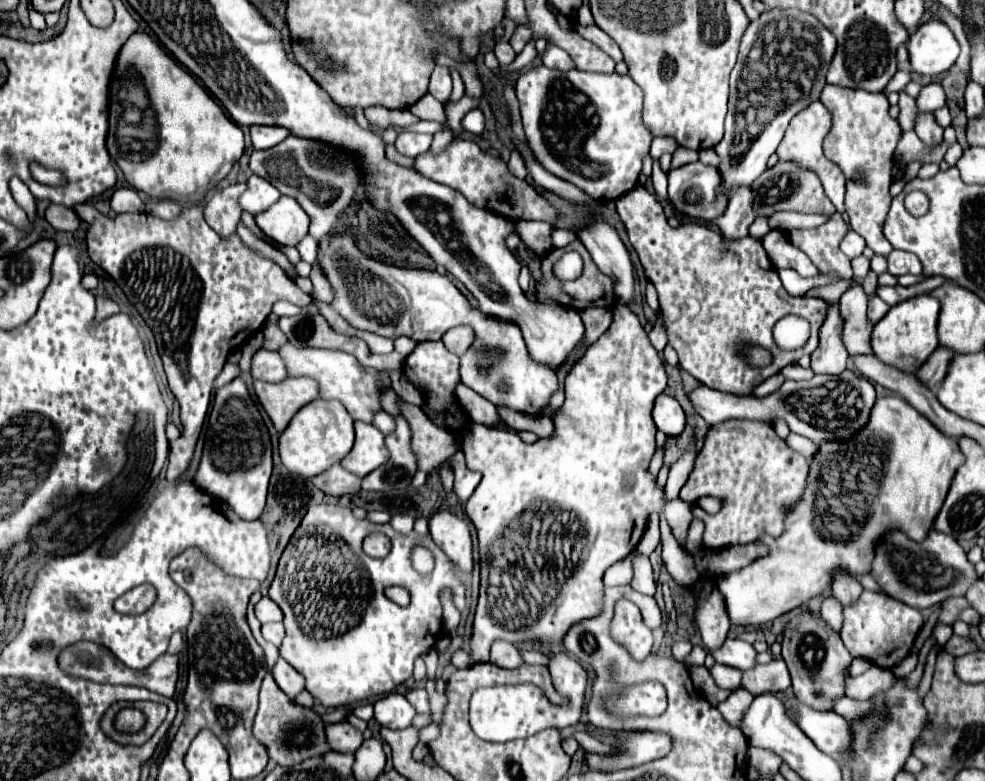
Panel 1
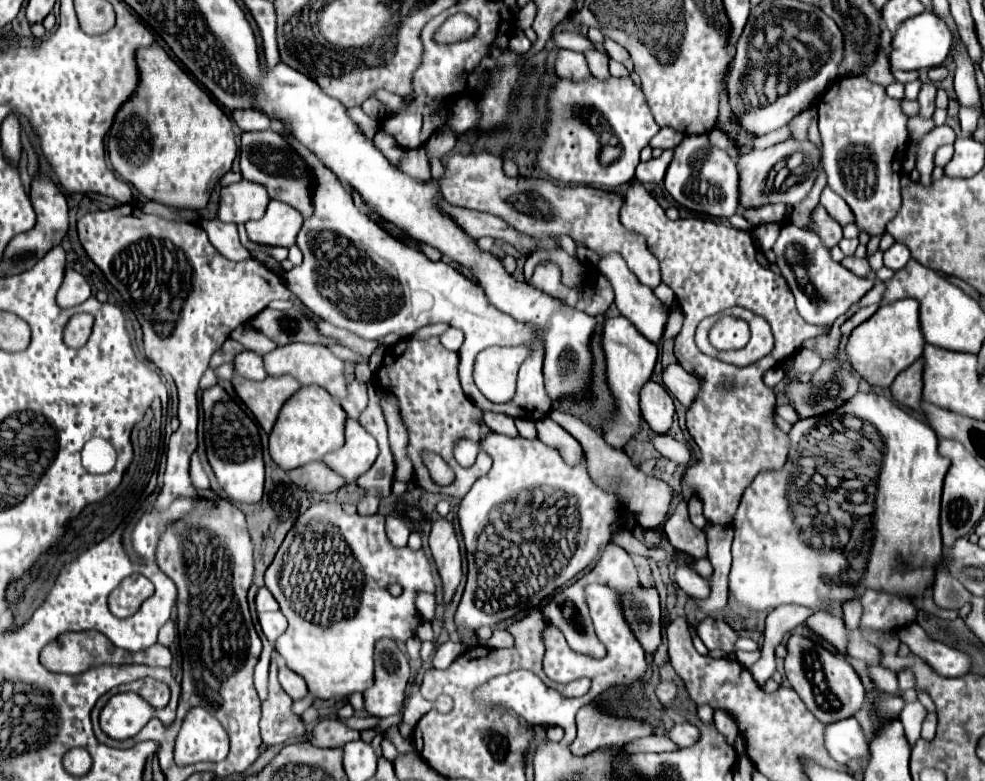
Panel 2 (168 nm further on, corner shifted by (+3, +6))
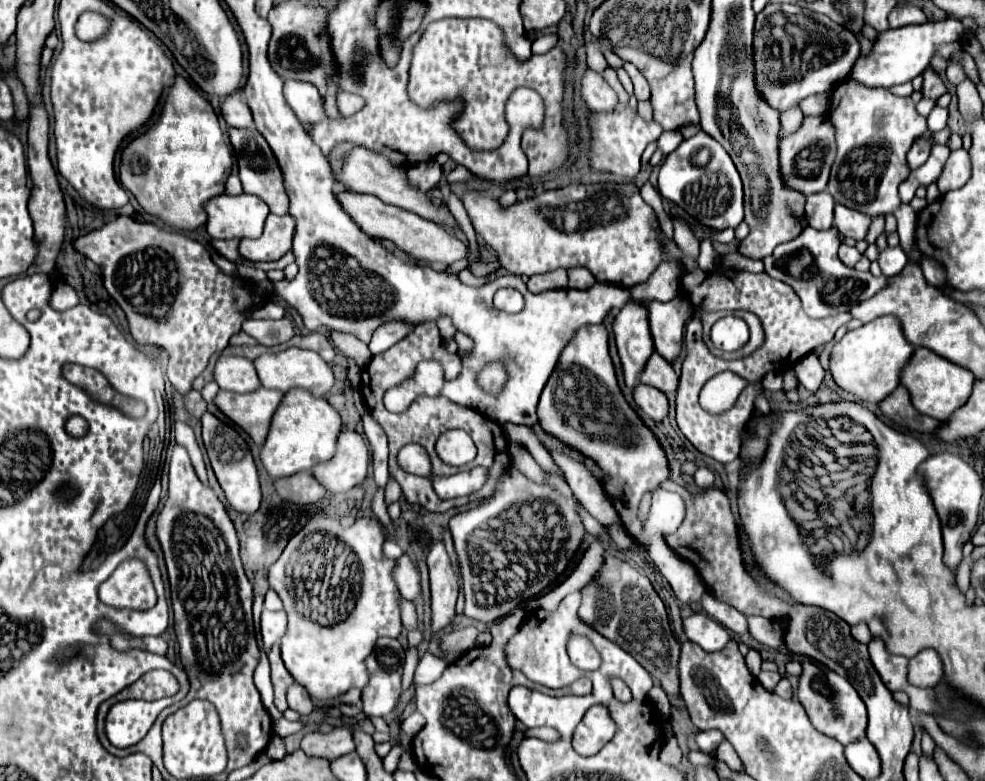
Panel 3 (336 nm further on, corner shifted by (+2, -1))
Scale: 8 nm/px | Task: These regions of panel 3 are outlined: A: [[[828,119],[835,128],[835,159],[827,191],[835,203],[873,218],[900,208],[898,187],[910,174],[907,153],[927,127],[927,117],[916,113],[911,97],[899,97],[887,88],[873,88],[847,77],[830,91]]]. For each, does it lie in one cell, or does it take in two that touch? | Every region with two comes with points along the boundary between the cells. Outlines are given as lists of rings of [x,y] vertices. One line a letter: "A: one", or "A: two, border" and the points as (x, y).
A: one

